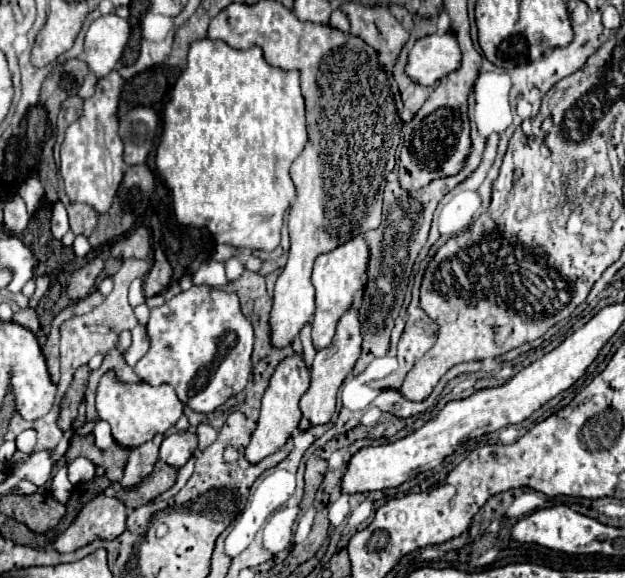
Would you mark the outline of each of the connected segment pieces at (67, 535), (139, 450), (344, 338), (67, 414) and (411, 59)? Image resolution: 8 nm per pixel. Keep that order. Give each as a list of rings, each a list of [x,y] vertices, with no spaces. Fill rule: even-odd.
[[[96,497],[82,507],[72,525],[56,539],[60,553],[76,551],[94,539],[116,539],[126,531],[126,505],[122,501]]]
[[[156,435],[156,437],[150,439],[148,443],[132,449],[120,485],[134,487],[134,485],[138,485],[144,477],[148,477],[148,475],[152,473],[154,463],[158,461],[158,449],[160,449],[162,439],[164,439],[162,435]]]
[[[354,303],[342,315],[338,329],[336,329],[336,335],[334,335],[334,341],[326,349],[320,349],[316,353],[316,359],[314,359],[314,365],[312,365],[312,371],[310,371],[310,377],[312,377],[310,389],[300,399],[302,417],[308,419],[310,425],[326,425],[332,419],[332,415],[336,411],[336,393],[338,393],[342,381],[352,373],[356,359],[360,357],[362,335],[360,335],[360,323],[358,323],[358,307],[360,305]]]
[[[80,367],[74,375],[74,381],[66,393],[66,397],[62,399],[62,409],[60,409],[60,417],[58,417],[58,427],[62,431],[68,431],[78,415],[78,407],[84,399],[84,393],[86,393],[86,387],[88,387],[88,377],[90,377],[92,369],[90,367]]]
[[[426,35],[416,41],[408,55],[406,73],[420,85],[434,85],[460,67],[462,53],[456,35]]]

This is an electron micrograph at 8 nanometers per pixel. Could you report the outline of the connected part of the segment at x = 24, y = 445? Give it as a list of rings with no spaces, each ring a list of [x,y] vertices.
[[[26,429],[26,431],[16,439],[16,447],[18,447],[18,451],[22,451],[22,453],[32,453],[34,443],[36,443],[36,431],[34,431],[34,429]]]

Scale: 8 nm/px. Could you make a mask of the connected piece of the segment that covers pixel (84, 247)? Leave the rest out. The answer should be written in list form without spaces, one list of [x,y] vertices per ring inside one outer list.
[[[78,235],[74,240],[72,249],[74,249],[74,254],[78,255],[78,257],[86,257],[86,255],[90,253],[90,249],[92,249],[92,247],[88,245],[87,237],[84,237],[84,235]]]

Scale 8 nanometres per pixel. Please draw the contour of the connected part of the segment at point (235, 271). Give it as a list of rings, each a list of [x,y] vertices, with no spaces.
[[[236,257],[228,259],[224,265],[226,265],[226,277],[228,277],[228,281],[236,281],[242,275],[242,271],[244,271],[244,267],[240,265],[240,261]]]

